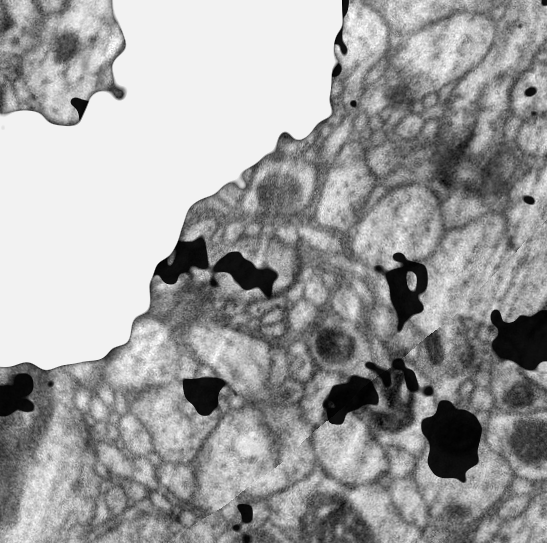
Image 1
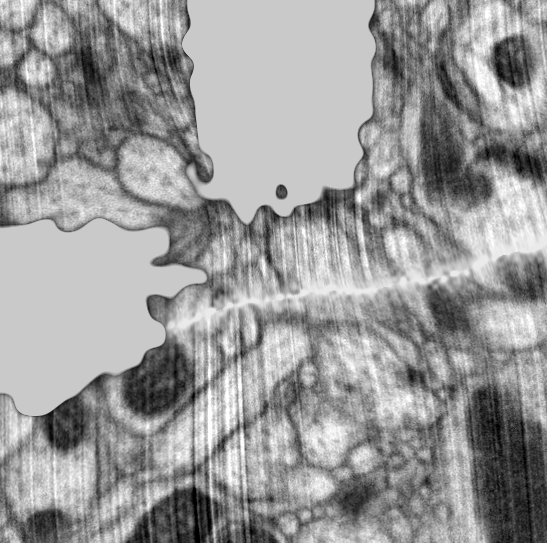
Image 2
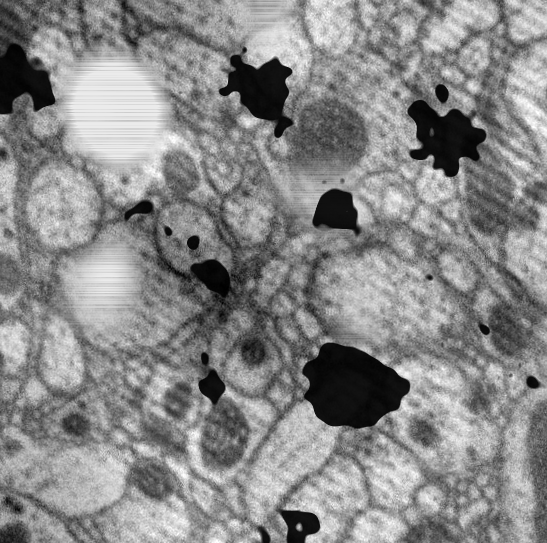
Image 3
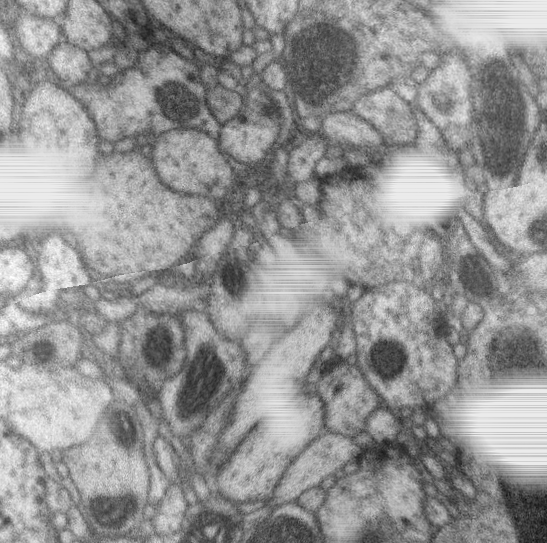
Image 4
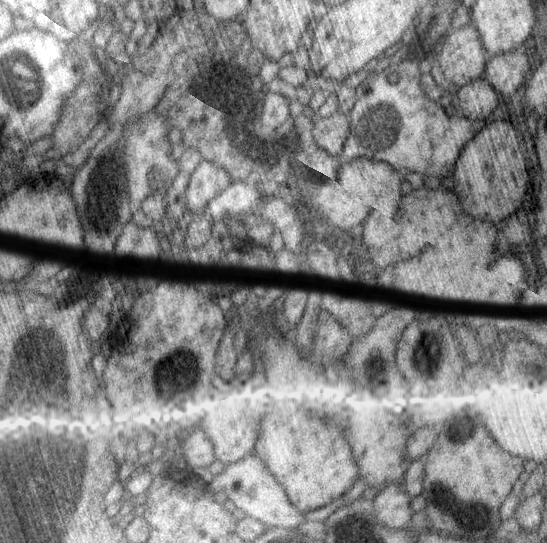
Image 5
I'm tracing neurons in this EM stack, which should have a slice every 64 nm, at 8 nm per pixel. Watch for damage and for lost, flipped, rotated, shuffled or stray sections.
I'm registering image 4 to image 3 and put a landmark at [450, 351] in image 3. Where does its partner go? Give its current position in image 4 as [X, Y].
[418, 285]

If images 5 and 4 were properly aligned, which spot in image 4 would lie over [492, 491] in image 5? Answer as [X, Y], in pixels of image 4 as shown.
[90, 486]

